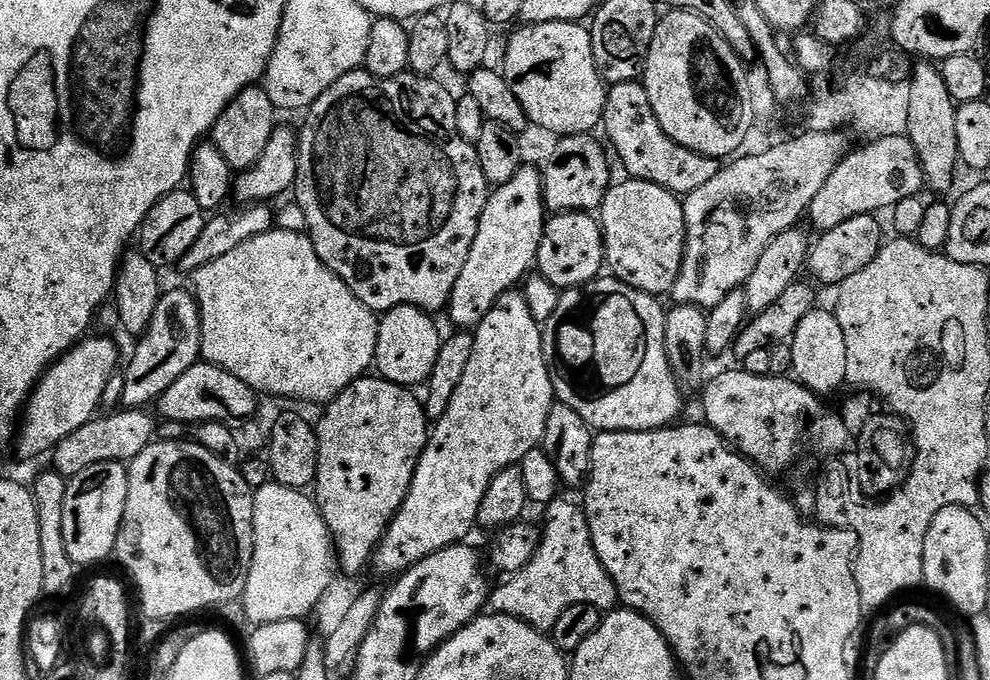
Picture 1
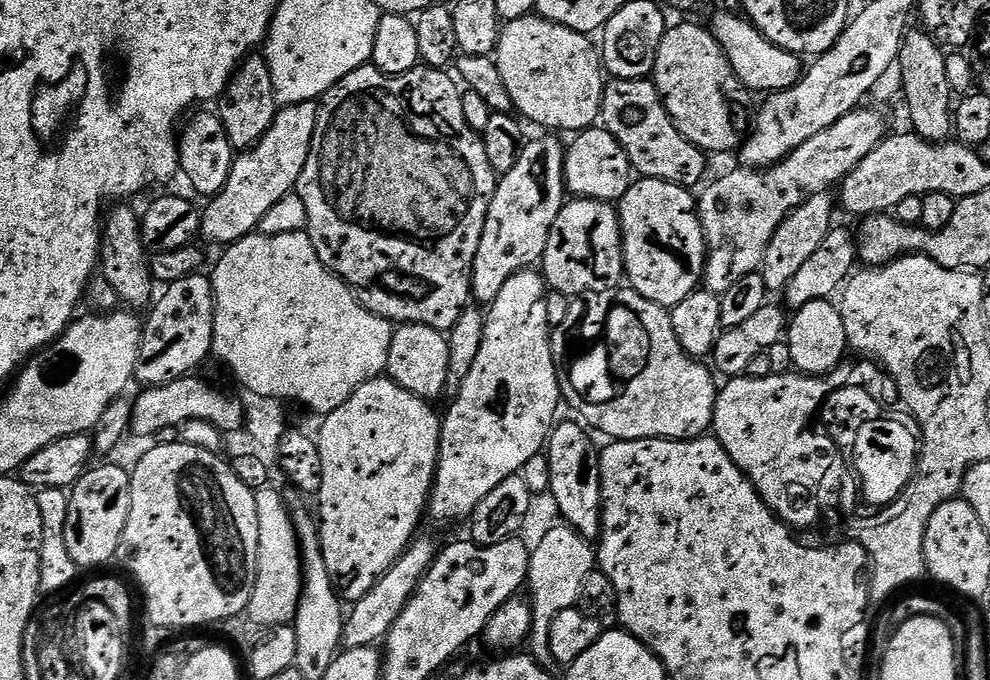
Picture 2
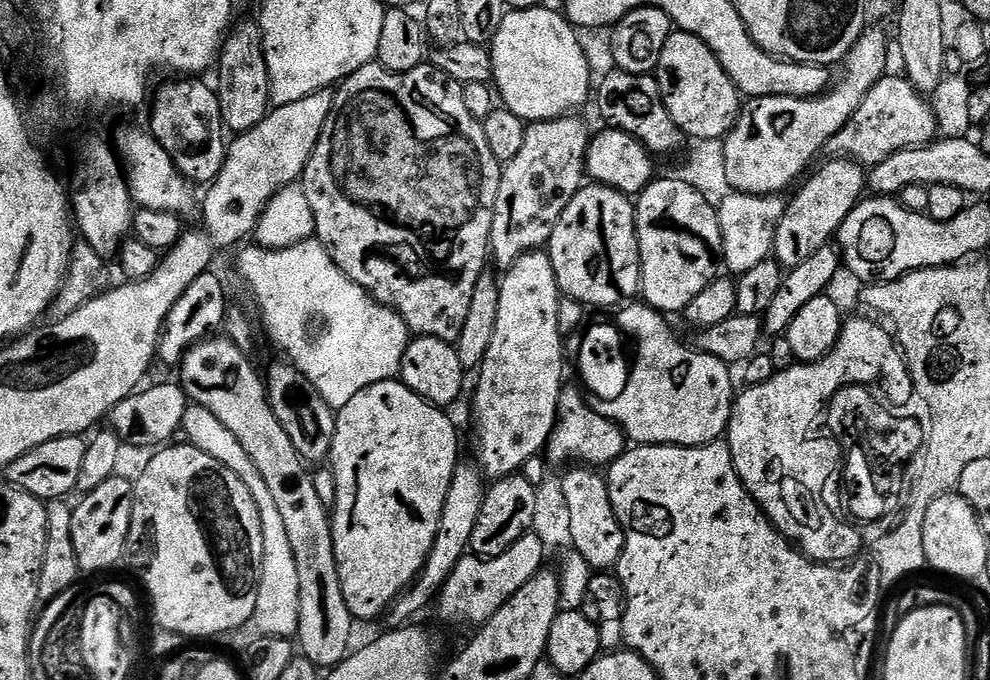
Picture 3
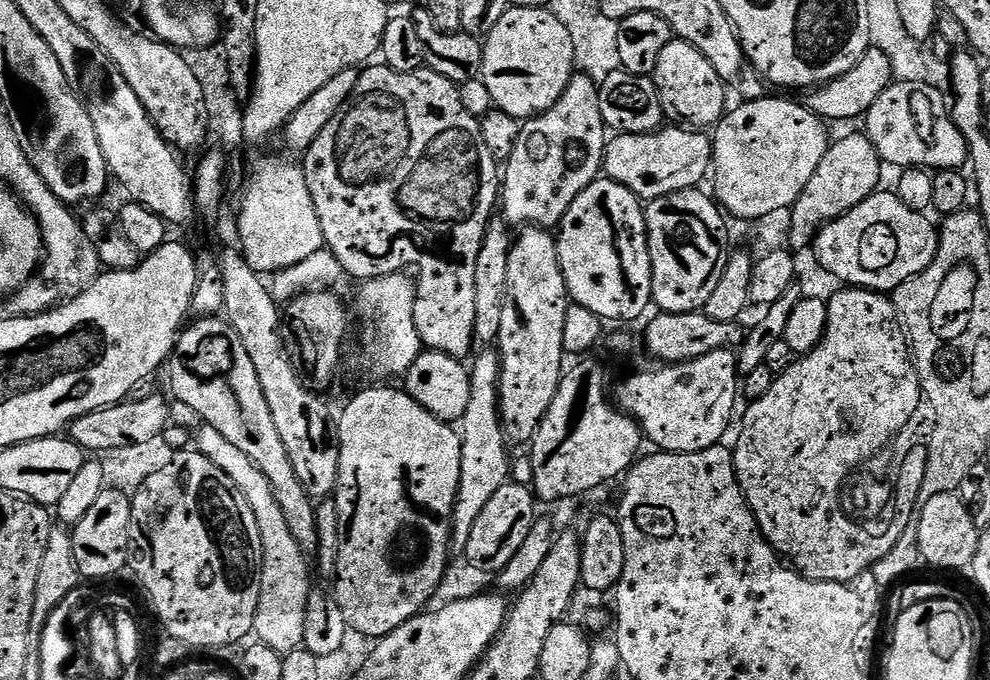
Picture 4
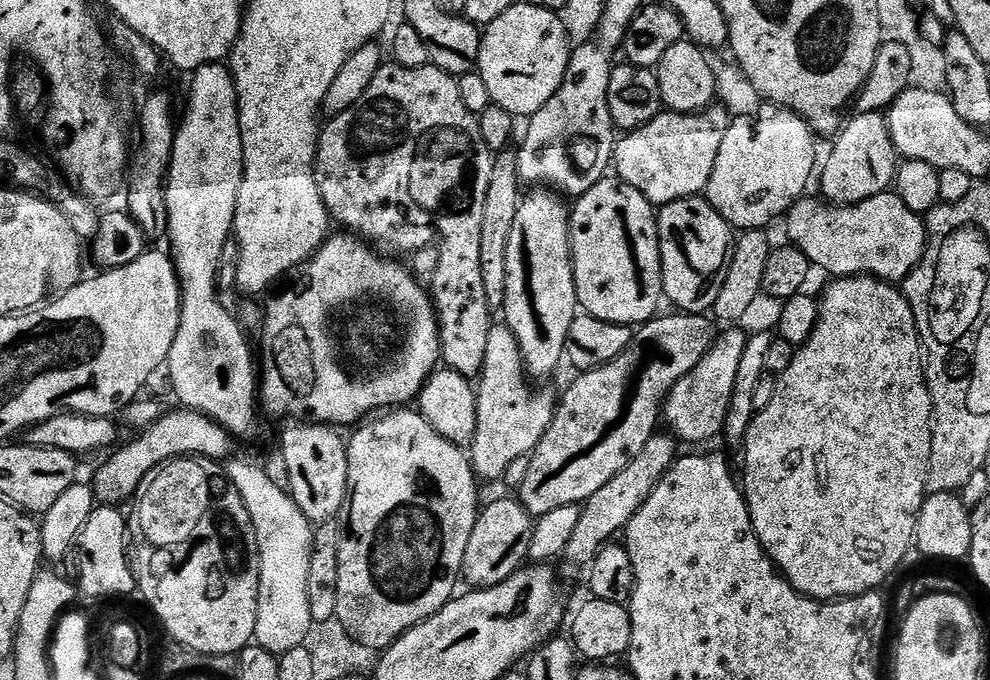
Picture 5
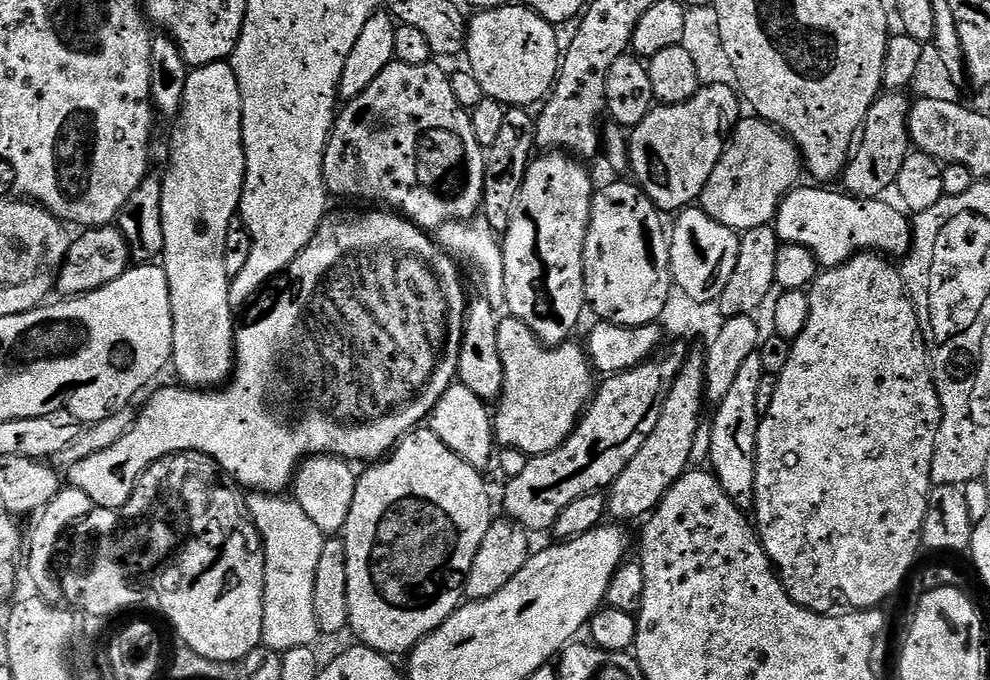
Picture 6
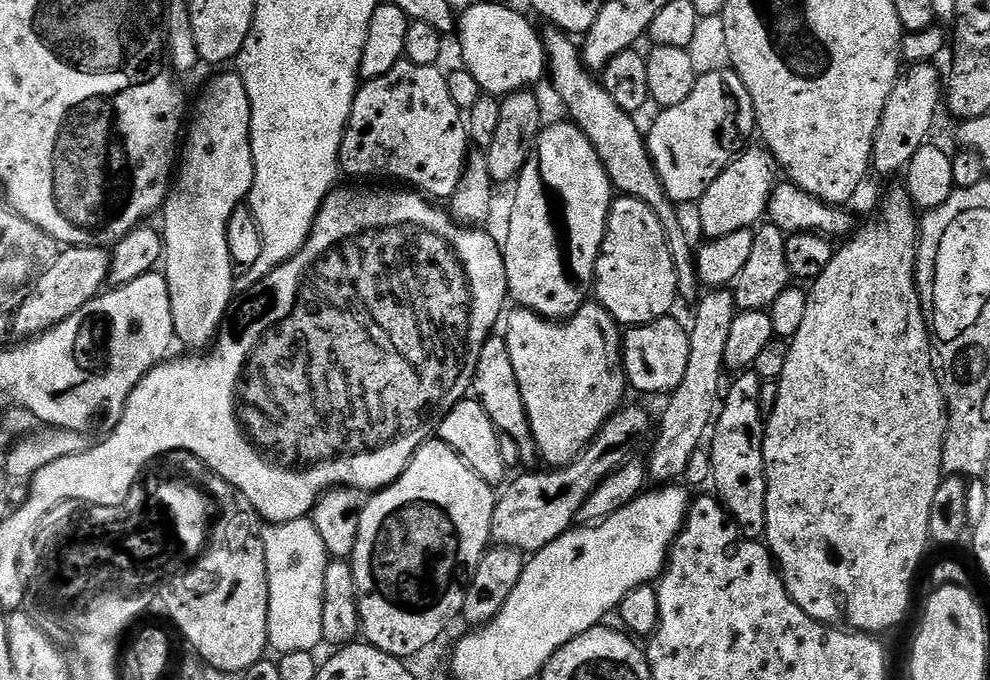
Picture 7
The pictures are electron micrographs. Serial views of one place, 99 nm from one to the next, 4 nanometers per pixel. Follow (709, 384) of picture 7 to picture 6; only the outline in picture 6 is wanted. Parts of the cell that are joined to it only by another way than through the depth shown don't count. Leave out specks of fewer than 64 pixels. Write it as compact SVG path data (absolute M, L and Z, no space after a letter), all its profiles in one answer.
M689 351L687 355L685 355L682 370L672 379L670 394L666 394L666 402L662 406L662 415L659 416L658 423L654 426L650 438L646 438L646 442L642 442L642 447L639 448L638 454L634 454L634 458L630 458L626 470L622 470L622 474L618 474L616 481L607 489L607 515L611 517L613 521L643 521L645 517L651 514L651 512L660 505L662 498L674 486L674 482L678 482L678 478L689 471L691 464L688 463L692 460L692 451L696 448L696 435L700 432L700 415L703 414L704 408L706 409L706 397L704 394L705 357L703 351Z

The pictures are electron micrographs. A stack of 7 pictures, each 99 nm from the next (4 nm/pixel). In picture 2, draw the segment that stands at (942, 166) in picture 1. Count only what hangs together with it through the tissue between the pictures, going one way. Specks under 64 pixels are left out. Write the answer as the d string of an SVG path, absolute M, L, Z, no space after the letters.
M909 30L900 43L902 66L902 100L908 103L908 120L911 131L933 142L944 142L954 132L954 93L946 82L945 49L923 30Z

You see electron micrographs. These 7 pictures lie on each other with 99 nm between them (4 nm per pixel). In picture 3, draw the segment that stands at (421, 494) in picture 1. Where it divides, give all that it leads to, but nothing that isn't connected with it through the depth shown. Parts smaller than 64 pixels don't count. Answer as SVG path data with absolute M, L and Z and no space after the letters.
M547 251L528 252L518 258L503 273L498 294L498 322L494 326L494 339L490 350L480 364L476 380L476 393L472 396L472 428L476 431L475 463L489 481L515 476L527 459L541 455L560 410L560 390L564 380L564 340L558 330L558 306L562 293L554 278L554 266Z

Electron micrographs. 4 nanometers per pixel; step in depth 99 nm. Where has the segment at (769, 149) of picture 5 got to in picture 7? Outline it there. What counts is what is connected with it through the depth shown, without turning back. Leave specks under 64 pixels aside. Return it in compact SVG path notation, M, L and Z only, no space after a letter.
M752 146L741 152L733 164L726 166L726 170L722 170L718 178L714 178L706 194L702 194L698 201L700 228L705 232L705 237L708 240L717 240L726 234L759 225L772 203L772 191L778 183L776 172L778 173L778 165L772 153L763 147Z

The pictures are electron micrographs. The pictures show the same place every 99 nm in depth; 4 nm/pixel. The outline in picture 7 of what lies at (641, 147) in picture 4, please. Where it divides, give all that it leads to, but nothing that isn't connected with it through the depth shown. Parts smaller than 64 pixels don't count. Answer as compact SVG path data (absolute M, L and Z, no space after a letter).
M731 70L697 76L694 90L690 90L690 98L686 98L686 102L678 102L678 106L663 109L659 115L652 129L647 129L647 146L658 178L666 194L677 206L684 206L691 200L692 203L698 202L714 178L718 178L718 174L722 174L722 170L726 170L726 166L733 164L737 156L749 147L748 139L754 136L758 128L750 90L746 90L740 75Z

